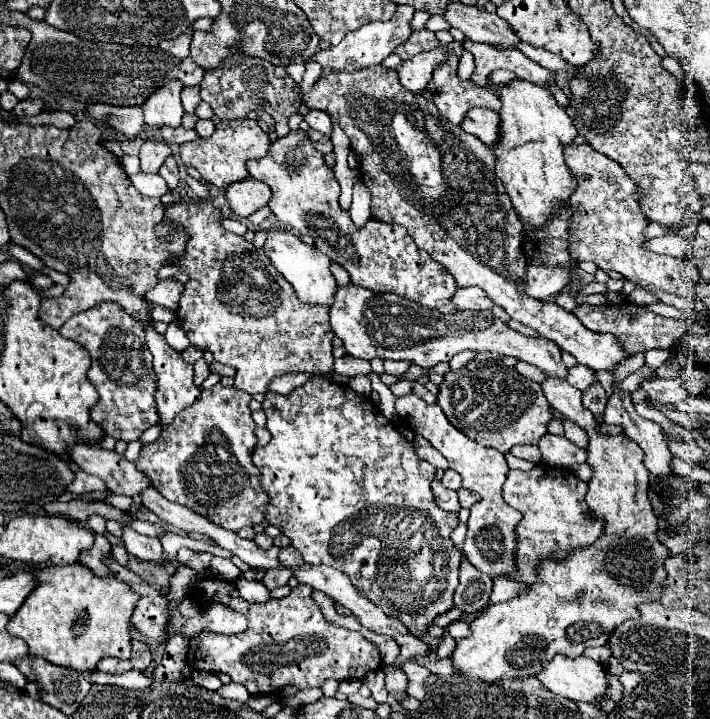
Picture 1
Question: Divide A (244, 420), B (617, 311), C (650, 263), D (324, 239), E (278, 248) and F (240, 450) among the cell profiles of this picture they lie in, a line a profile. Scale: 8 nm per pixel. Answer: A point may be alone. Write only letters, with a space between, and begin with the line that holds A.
A F
B
C
D
E

